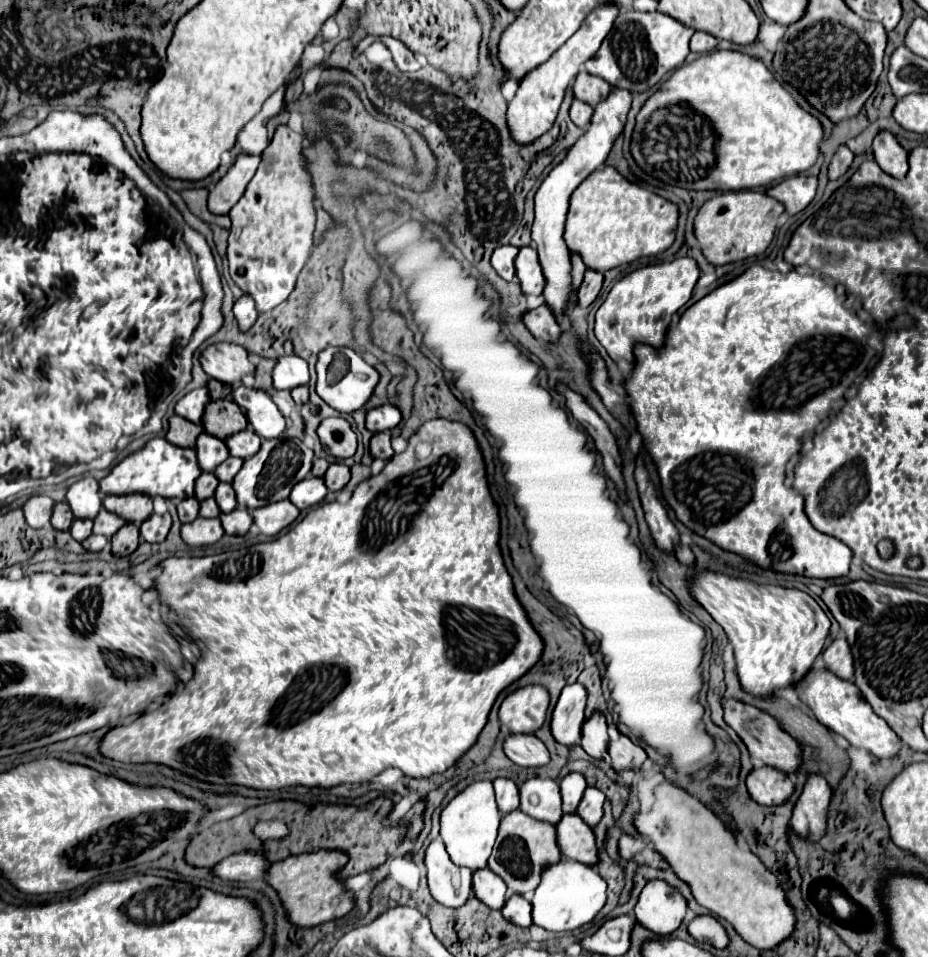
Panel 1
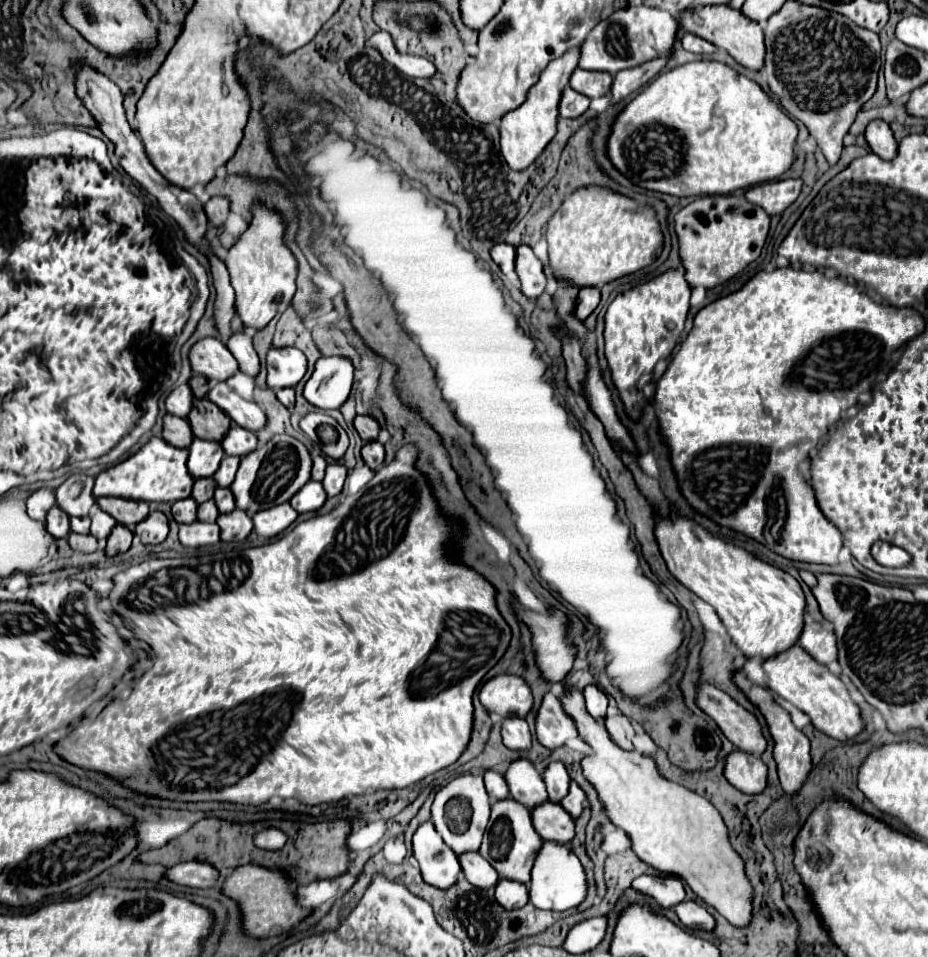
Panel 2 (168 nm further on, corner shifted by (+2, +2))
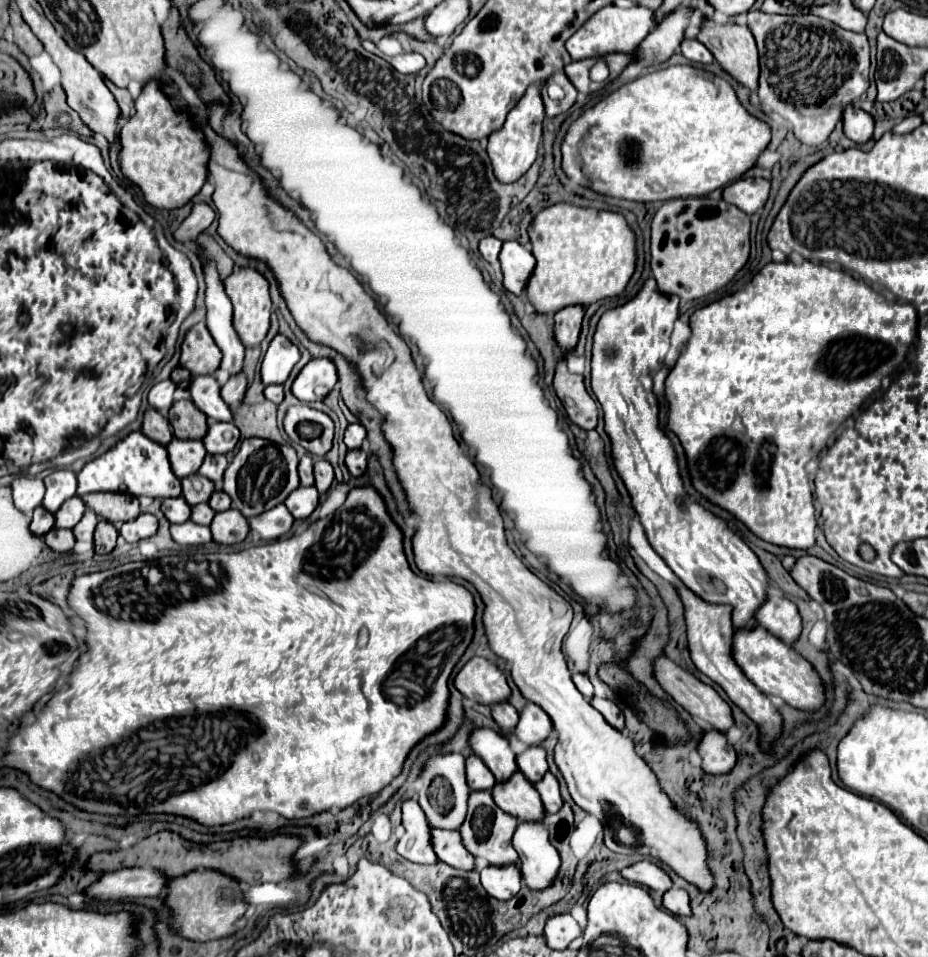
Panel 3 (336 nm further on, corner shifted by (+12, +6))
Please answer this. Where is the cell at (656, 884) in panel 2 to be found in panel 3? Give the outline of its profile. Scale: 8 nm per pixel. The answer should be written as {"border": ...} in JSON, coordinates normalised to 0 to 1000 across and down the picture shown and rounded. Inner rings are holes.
{"border":[[[692,899],[692,901],[685,901],[677,907],[672,907],[668,911],[677,922],[685,922],[685,924],[692,924],[692,926],[698,926],[700,930],[705,932],[718,932],[724,928],[724,920],[722,915],[705,901],[700,899]]]}

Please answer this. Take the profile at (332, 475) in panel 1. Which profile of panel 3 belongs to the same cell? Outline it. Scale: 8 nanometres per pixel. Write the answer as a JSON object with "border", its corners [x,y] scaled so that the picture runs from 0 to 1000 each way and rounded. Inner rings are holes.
{"border":[[[341,481],[341,483],[338,483],[338,497],[341,497],[341,512],[343,512],[345,516],[353,514],[356,506],[358,506],[358,502],[360,502],[360,491],[358,491],[356,483],[351,483],[351,481]]]}

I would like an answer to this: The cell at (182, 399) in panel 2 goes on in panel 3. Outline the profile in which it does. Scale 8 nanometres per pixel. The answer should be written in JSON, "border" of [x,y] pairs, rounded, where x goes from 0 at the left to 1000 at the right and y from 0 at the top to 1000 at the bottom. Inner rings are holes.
{"border":[[[175,397],[175,399],[166,401],[164,408],[159,410],[159,422],[179,435],[188,420],[188,416],[185,416],[188,408],[190,408],[190,401],[185,397]]]}

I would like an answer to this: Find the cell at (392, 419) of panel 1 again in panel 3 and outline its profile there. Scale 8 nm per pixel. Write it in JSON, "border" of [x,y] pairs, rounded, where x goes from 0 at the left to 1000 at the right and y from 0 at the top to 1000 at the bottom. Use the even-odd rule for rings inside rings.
{"border":[[[377,443],[373,447],[373,454],[371,454],[371,464],[375,466],[375,470],[386,470],[390,468],[390,462],[394,458],[394,449],[390,443]]]}

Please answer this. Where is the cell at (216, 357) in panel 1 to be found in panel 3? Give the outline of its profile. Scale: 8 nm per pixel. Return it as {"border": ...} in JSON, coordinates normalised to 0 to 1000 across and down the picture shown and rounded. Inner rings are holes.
{"border":[[[216,336],[207,341],[196,357],[194,382],[205,387],[209,393],[216,393],[216,391],[228,391],[237,382],[237,376],[239,376],[237,364],[224,349],[222,339]]]}

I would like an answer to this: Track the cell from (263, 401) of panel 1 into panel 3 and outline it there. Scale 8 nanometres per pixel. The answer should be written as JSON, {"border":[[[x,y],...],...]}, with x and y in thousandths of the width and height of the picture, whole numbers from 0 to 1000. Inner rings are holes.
{"border":[[[226,391],[224,393],[211,393],[205,399],[203,408],[205,408],[207,420],[211,422],[211,426],[216,431],[220,431],[224,437],[239,439],[239,441],[250,439],[250,431],[241,422],[241,418],[237,414],[237,401],[233,399],[231,393],[226,393]]]}

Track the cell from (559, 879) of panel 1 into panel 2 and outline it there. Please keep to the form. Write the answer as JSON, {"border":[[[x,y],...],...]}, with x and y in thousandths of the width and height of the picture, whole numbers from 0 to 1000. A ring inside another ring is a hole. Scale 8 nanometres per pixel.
{"border":[[[586,880],[588,884],[582,886],[575,907],[573,907],[573,920],[571,920],[571,943],[580,951],[593,951],[593,953],[610,953],[614,949],[623,949],[634,934],[634,922],[631,911],[621,892],[616,892],[614,884]]]}

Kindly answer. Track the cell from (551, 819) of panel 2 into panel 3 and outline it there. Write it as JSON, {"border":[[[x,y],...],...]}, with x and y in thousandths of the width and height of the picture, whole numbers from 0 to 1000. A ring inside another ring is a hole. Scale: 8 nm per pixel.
{"border":[[[560,805],[547,813],[547,817],[537,817],[530,823],[530,834],[537,844],[560,855],[560,857],[584,857],[586,842],[573,817],[560,809]]]}

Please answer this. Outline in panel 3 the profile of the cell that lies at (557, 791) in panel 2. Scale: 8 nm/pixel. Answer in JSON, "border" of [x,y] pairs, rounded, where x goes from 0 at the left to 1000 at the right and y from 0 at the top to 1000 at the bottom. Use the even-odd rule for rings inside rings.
{"border":[[[582,777],[567,782],[563,788],[558,788],[556,792],[558,805],[565,807],[565,811],[571,817],[580,817],[588,807],[591,807],[591,798],[588,798],[588,786]]]}

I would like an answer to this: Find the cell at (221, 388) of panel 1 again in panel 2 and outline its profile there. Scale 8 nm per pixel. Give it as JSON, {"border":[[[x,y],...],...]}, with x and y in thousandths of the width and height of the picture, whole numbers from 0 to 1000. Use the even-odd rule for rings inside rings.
{"border":[[[213,391],[205,395],[203,403],[207,405],[207,410],[209,410],[209,414],[211,414],[211,416],[220,416],[220,414],[222,414],[222,410],[224,410],[224,397],[222,397],[220,393],[213,393]]]}

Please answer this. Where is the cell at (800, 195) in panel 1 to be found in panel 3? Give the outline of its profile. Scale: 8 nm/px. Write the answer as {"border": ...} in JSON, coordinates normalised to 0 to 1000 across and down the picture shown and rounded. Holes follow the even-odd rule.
{"border":[[[797,186],[784,192],[778,201],[778,207],[804,224],[819,219],[830,203],[830,190],[823,186]]]}

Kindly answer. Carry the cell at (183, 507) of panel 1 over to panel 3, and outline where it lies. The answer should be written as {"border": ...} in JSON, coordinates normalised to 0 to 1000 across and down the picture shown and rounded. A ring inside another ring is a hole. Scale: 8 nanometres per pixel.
{"border":[[[196,518],[179,520],[175,525],[175,535],[181,545],[200,545],[205,541],[205,529],[198,525]]]}

